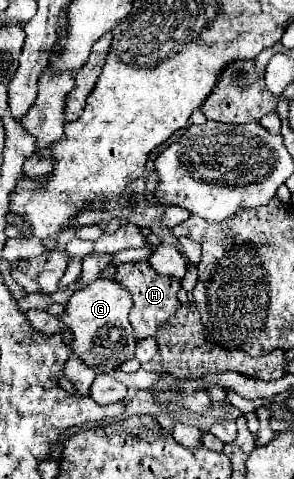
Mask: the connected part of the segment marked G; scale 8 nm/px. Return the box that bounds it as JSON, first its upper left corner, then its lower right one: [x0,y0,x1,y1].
[24,275,136,373]

